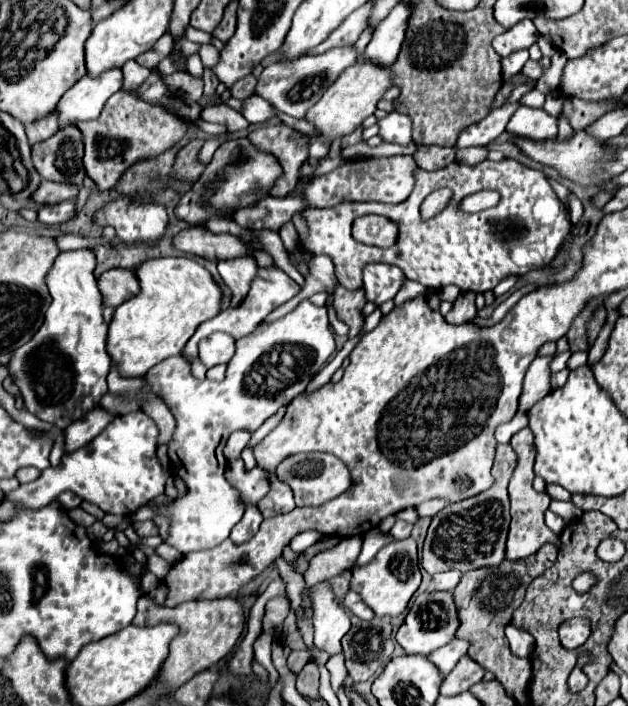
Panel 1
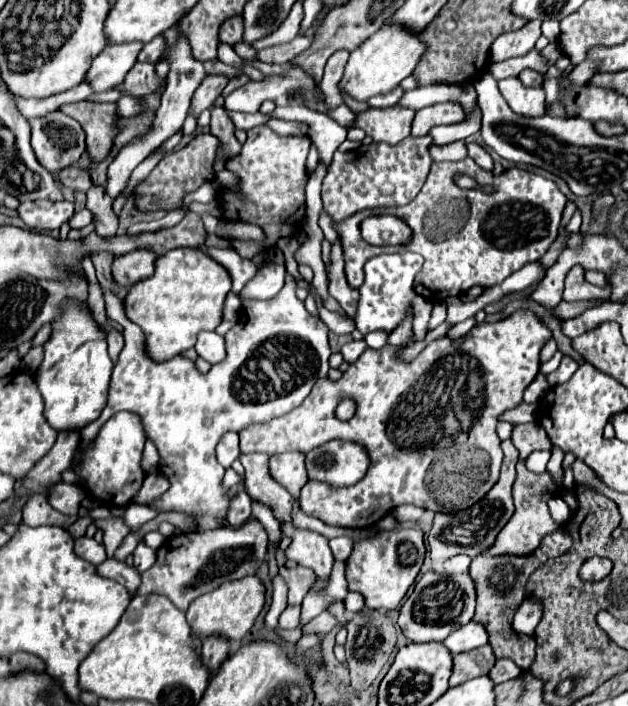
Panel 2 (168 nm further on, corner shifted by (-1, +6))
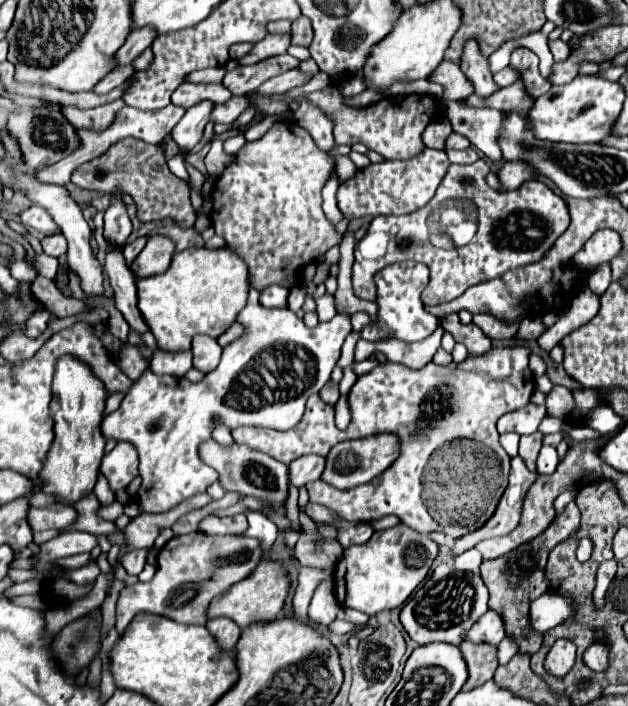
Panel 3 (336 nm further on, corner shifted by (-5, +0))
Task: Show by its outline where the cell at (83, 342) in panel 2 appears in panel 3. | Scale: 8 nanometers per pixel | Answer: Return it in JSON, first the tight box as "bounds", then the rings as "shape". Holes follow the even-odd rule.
{"bounds":[40,355,108,505],"shape":[[[62,355],[56,361],[50,403],[50,417],[54,419],[54,443],[48,453],[48,463],[44,463],[44,471],[40,473],[40,479],[44,481],[44,491],[54,493],[64,505],[76,503],[96,485],[106,445],[100,431],[106,399],[108,391],[104,381],[92,373],[92,367],[88,363],[74,355]]]}

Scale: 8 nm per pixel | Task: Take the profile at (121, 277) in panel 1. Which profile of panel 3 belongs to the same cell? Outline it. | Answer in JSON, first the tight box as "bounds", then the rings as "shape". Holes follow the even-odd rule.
{"bounds":[130,235,174,279],"shape":[[[152,235],[146,247],[140,251],[140,255],[132,261],[130,271],[136,275],[136,279],[164,273],[172,261],[172,253],[174,253],[174,243],[168,237]]]}

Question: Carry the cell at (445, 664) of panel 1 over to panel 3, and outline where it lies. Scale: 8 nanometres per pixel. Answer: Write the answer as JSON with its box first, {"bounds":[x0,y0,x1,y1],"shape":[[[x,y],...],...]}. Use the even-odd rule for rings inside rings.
{"bounds":[466,611,504,645],"shape":[[[486,611],[484,617],[478,619],[476,625],[466,633],[466,639],[470,643],[488,643],[488,645],[498,645],[504,639],[504,623],[500,615],[494,611]]]}

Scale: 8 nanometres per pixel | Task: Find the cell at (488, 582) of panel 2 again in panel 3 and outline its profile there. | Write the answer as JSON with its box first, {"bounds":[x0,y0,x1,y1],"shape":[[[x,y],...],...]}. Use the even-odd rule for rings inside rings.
{"bounds":[480,501,580,655],"shape":[[[570,501],[560,517],[554,519],[552,527],[548,527],[544,533],[540,533],[532,543],[526,543],[524,547],[518,547],[516,551],[510,551],[508,555],[502,555],[492,561],[482,561],[480,565],[480,575],[490,591],[490,601],[488,607],[496,611],[502,621],[508,637],[514,637],[518,643],[518,653],[528,653],[534,655],[542,647],[542,635],[538,631],[532,631],[530,621],[528,621],[528,607],[530,603],[544,595],[548,591],[548,579],[544,577],[544,567],[548,561],[550,551],[560,543],[570,539],[580,527],[580,511],[574,501]]]}

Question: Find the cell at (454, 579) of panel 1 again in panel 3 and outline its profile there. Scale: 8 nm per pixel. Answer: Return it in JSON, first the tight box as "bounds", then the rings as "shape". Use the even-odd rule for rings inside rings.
{"bounds":[456,549,482,573],"shape":[[[468,549],[462,555],[456,557],[456,569],[460,571],[472,571],[478,573],[478,567],[482,563],[482,555],[476,549]]]}

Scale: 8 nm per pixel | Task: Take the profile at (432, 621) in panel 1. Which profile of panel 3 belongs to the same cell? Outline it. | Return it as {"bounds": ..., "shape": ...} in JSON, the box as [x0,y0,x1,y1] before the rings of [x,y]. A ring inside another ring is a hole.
{"bounds":[400,563,488,645],"shape":[[[446,563],[438,565],[434,573],[416,589],[410,601],[400,611],[400,623],[420,645],[426,643],[450,643],[460,645],[468,629],[488,611],[488,589],[478,573],[454,571]]]}

